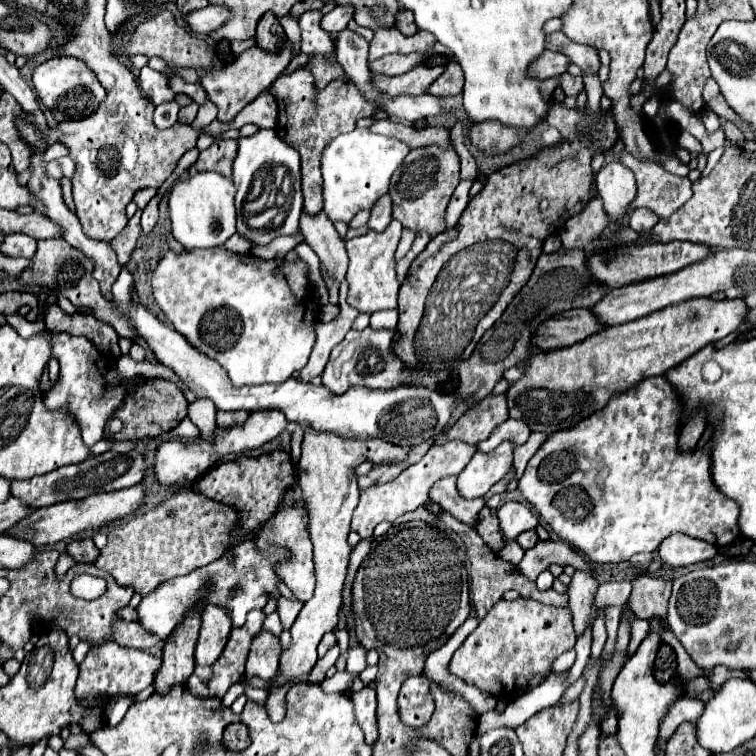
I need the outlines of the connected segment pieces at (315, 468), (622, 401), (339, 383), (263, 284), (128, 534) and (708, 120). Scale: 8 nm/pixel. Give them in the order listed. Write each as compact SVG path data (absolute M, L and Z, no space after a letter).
M304 433L302 441L302 459L300 459L300 489L304 491L304 499L310 511L310 535L314 543L314 565L316 565L316 591L312 599L308 599L298 613L290 633L292 641L286 649L286 661L278 665L278 677L286 681L294 681L312 671L316 663L316 647L326 631L338 623L340 597L348 569L348 557L352 547L348 545L350 519L358 505L358 485L354 469L370 459L376 463L398 463L406 459L406 449L392 445L388 441L372 439L372 441L352 441L344 437L336 437L336 433Z
M652 377L652 379L644 379L640 381L636 387L624 391L624 393L614 393L608 401L608 405L596 413L592 413L590 417L582 419L578 425L558 431L554 435L550 435L540 449L536 451L536 455L530 459L522 479L520 479L520 493L528 499L528 503L540 513L540 517L554 529L554 533L558 533L564 541L568 541L572 547L578 547L582 553L586 553L594 563L622 563L622 561L630 561L632 555L636 553L650 553L656 551L658 545L662 543L664 537L668 537L670 533L684 533L691 537L714 543L714 545L728 545L734 541L734 537L738 535L738 515L740 509L738 505L728 499L724 493L720 493L716 489L716 485L712 483L712 475L710 475L710 457L704 451L690 451L680 455L678 451L678 433L680 433L680 399L674 391L674 387L664 379L664 377Z
M348 331L344 341L334 347L330 361L322 373L322 385L332 393L344 393L350 387L368 387L368 389L392 389L400 385L426 387L436 385L446 379L446 371L410 371L392 351L392 339L396 331Z
M214 247L214 249L196 249L196 251L182 251L182 253L174 253L174 251L166 251L158 263L158 267L154 269L154 275L152 275L152 289L154 289L154 299L156 303L160 305L162 313L166 315L166 319L174 325L174 329L188 339L188 343L196 349L202 349L204 355L208 355L210 359L218 361L230 381L234 385L260 385L260 383L282 383L286 381L294 371L300 371L308 359L310 359L310 353L312 353L312 347L316 343L316 321L318 321L318 311L320 311L320 303L314 301L316 297L312 295L312 289L310 289L310 281L308 281L308 265L300 259L300 261L286 261L284 257L280 259L262 259L262 257L256 257L252 253L234 253L234 251L228 251L226 247Z
M188 491L164 499L158 507L136 513L108 533L108 543L100 549L96 567L110 573L118 585L134 585L142 597L156 589L166 579L192 573L216 561L230 545L230 531L236 527L236 513L232 507L216 503L200 493Z
M704 110L701 113L701 118L704 126L709 132L714 132L720 127L719 116L711 110Z

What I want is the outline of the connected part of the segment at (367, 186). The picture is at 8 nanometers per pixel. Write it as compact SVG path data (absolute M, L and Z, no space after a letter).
M356 127L350 133L336 137L323 151L321 172L323 177L324 211L332 221L348 223L358 211L372 209L378 197L388 193L392 173L402 165L410 147L398 139L374 135L367 128Z

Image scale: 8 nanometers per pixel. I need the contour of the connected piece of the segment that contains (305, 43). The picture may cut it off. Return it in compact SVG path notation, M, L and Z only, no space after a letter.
M306 11L300 19L300 31L302 31L302 53L314 57L314 55L332 55L334 43L330 35L320 27L322 13L320 11Z

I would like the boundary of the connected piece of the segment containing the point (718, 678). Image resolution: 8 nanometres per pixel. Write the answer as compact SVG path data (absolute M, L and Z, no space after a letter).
M716 667L716 669L712 669L712 673L706 673L706 677L708 677L708 681L710 681L710 687L716 691L726 679L730 679L730 677L746 677L746 673L744 671L730 671L730 669L724 669L724 667Z

